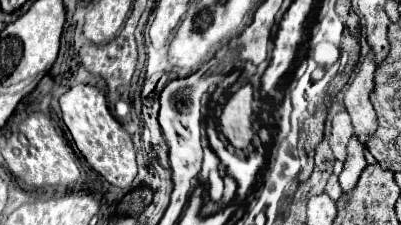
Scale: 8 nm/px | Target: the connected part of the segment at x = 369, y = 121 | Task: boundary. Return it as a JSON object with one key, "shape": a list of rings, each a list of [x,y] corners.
{"shape":[[[370,50],[364,58],[356,78],[346,86],[344,92],[344,106],[352,118],[354,134],[360,138],[360,142],[368,140],[368,134],[376,130],[376,114],[370,102],[370,92],[374,90],[374,52]]]}

